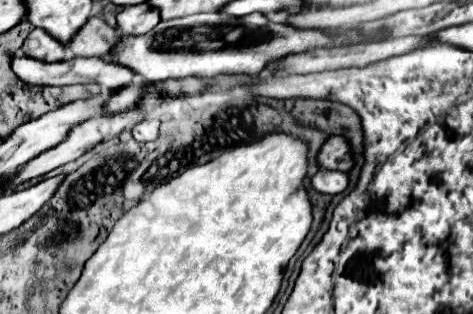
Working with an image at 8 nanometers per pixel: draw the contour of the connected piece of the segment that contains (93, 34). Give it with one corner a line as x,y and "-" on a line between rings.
92,17
84,25
84,31
72,39
68,47
76,57
112,57
110,51
118,45
120,35
114,27
110,27
104,19

